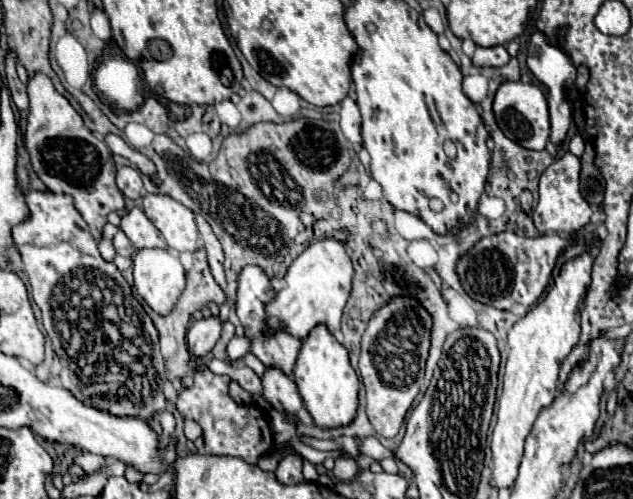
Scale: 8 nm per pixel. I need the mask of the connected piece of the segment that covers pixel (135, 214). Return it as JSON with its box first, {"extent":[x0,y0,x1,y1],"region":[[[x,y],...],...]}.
{"extent":[121,208,167,250],"region":[[[133,208],[121,218],[121,230],[127,234],[127,238],[137,250],[141,248],[163,248],[165,250],[167,248],[163,242],[163,236],[151,224],[151,220],[143,214],[141,208]]]}

